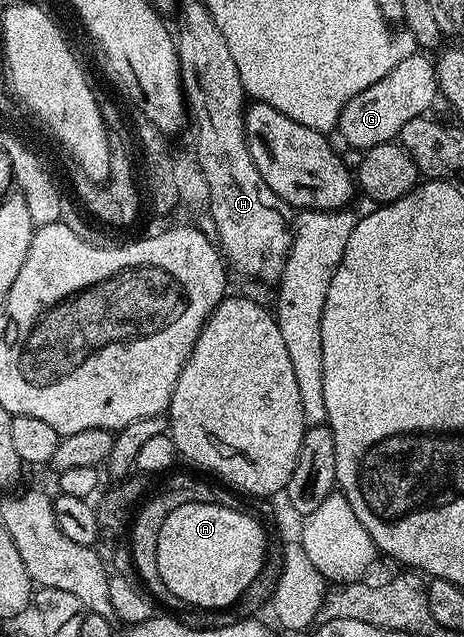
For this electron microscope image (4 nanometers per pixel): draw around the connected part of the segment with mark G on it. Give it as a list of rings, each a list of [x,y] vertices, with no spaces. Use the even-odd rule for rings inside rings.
[[[421,55],[403,58],[403,62],[399,62],[391,74],[387,74],[387,78],[379,78],[379,82],[367,86],[358,96],[352,96],[345,103],[339,121],[339,133],[348,147],[364,150],[396,141],[411,118],[426,115],[429,107],[439,100],[434,61]]]

